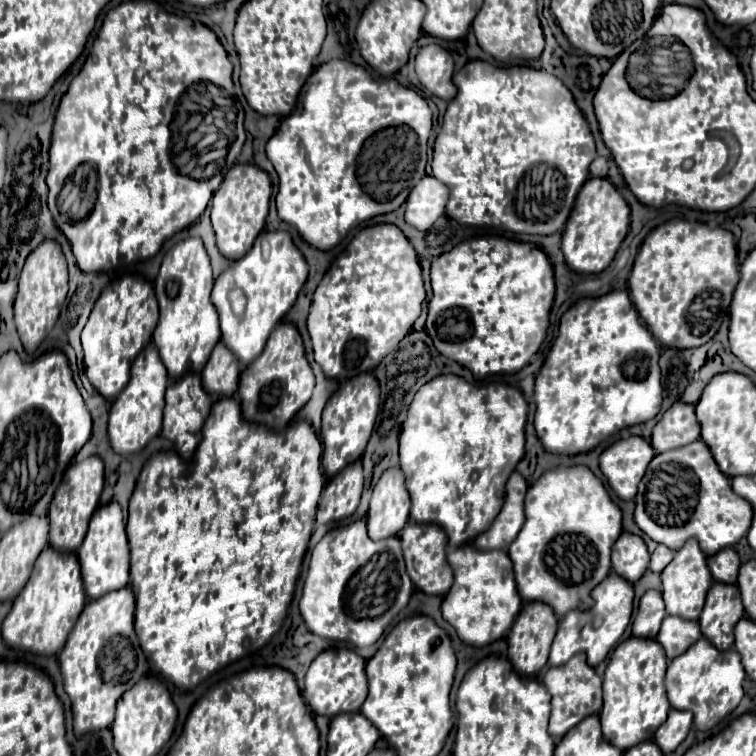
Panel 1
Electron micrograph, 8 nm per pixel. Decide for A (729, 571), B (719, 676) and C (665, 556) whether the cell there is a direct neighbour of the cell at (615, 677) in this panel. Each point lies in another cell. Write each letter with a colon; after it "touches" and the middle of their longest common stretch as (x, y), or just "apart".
A: apart
B: touches (666, 687)
C: apart

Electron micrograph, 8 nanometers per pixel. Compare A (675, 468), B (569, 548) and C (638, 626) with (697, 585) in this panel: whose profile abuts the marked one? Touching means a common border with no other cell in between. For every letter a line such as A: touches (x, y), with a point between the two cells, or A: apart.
A: touches (698, 544)
B: apart
C: touches (663, 601)

